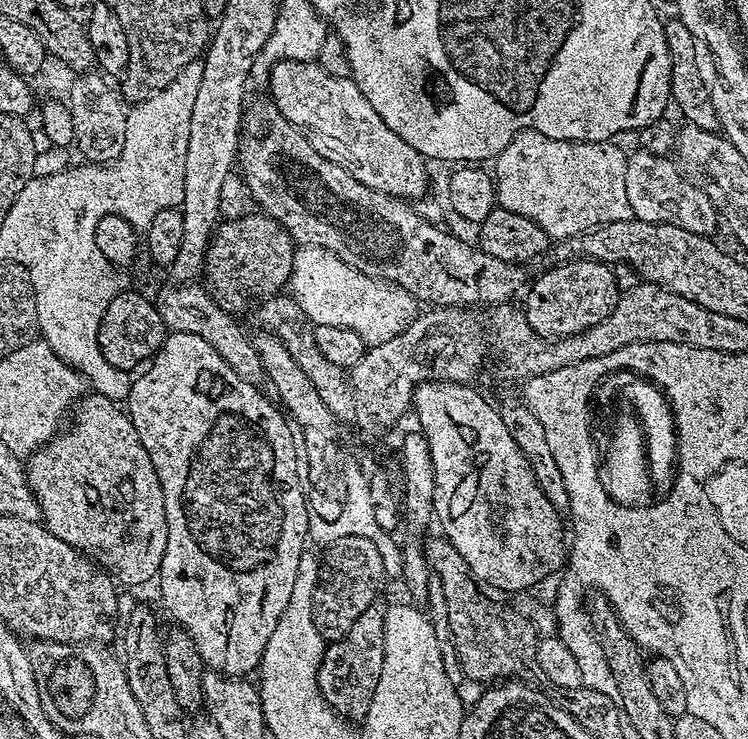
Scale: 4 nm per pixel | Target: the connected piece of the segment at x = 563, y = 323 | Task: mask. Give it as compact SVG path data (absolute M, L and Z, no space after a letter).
M571 260L557 268L549 267L527 289L528 304L526 311L530 326L543 336L565 336L578 334L578 330L586 330L594 326L594 322L602 322L620 297L620 287L614 282L614 274L607 264L599 264L596 260Z

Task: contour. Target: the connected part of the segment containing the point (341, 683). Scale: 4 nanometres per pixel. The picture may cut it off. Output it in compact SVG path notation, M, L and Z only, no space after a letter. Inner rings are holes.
M371 604L362 614L358 614L354 626L342 640L331 641L325 647L324 657L316 677L324 700L341 716L357 722L369 715L374 702L374 690L378 690L378 678L382 678L384 661L384 639L386 638L385 605Z

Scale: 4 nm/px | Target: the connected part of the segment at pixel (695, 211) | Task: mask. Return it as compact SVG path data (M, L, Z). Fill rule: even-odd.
M636 150L627 157L626 198L630 198L630 210L635 219L655 224L673 224L682 230L690 230L699 236L711 237L718 225L716 207L697 184L693 184L680 170L675 159L653 152Z

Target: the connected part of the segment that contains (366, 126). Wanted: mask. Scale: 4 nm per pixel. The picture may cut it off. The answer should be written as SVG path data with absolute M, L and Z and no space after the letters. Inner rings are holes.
M280 60L271 74L274 106L292 124L304 129L325 156L341 164L358 182L387 196L422 195L428 188L429 165L425 157L386 126L355 79L345 76L327 72L316 60Z

